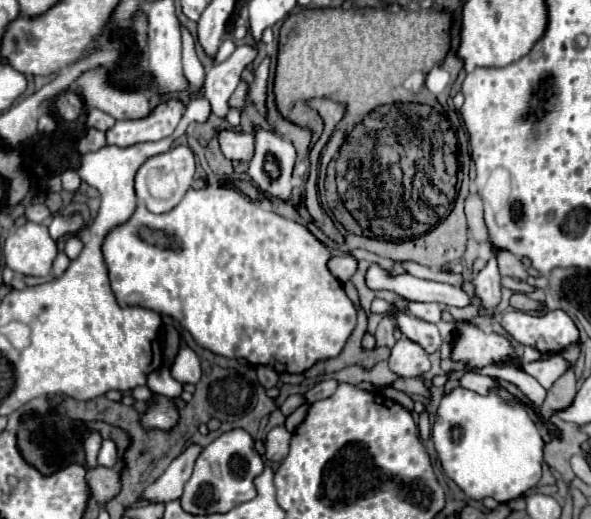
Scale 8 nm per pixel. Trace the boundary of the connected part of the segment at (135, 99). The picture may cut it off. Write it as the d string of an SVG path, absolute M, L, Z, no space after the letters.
M89 70L75 82L75 88L89 106L95 106L115 120L137 120L151 114L144 90L119 90L109 84L107 70Z

